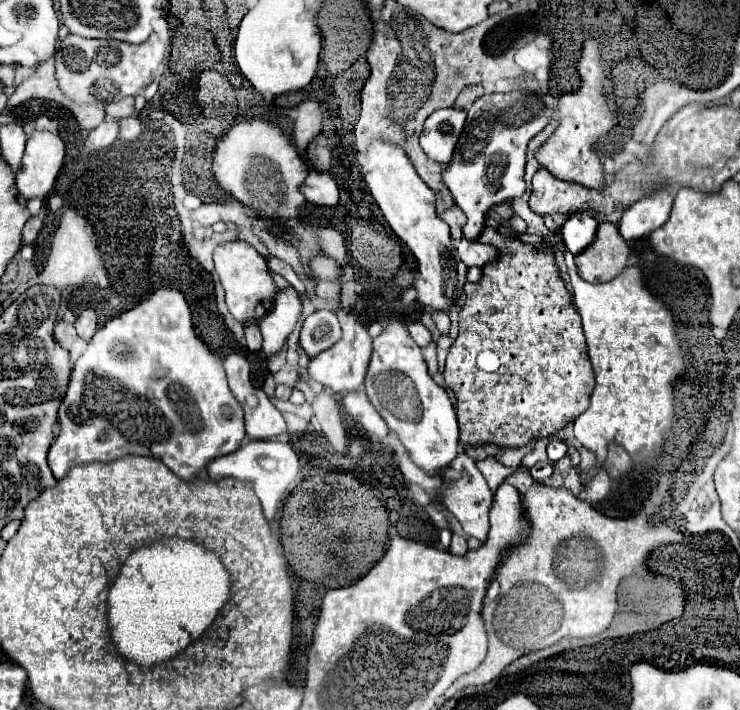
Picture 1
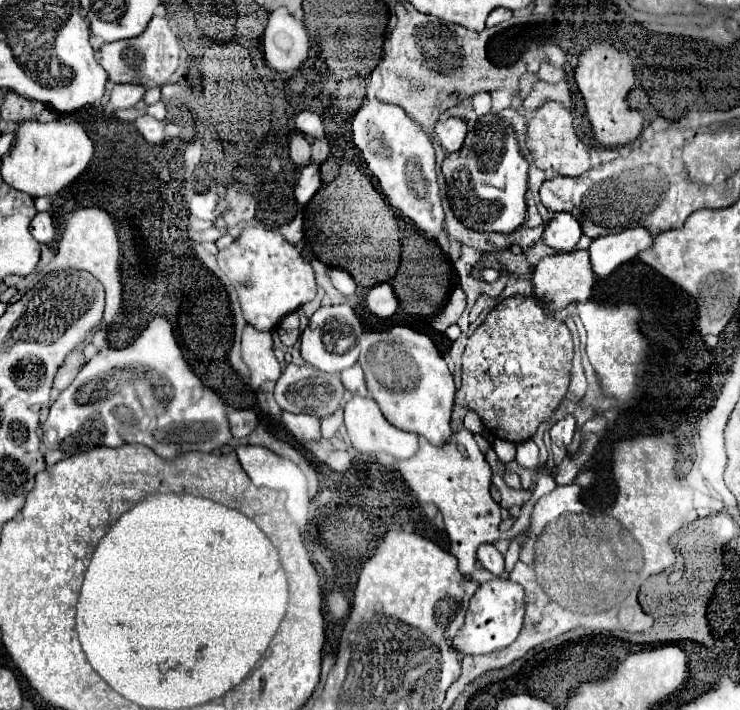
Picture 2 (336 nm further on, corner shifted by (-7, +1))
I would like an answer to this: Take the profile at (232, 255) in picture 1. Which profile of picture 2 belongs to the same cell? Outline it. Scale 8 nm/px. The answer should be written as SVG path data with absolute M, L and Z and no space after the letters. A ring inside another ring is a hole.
M248 226L224 250L218 252L218 266L238 292L244 318L256 330L272 330L276 324L316 296L316 274L312 264L284 236L272 230Z

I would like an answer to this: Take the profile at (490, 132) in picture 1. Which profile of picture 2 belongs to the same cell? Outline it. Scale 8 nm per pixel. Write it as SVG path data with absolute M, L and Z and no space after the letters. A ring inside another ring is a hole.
M486 114L482 118L478 118L476 126L468 132L464 148L458 152L452 152L450 156L446 156L444 164L442 164L442 172L446 176L446 184L448 184L448 200L450 200L450 208L454 212L454 216L470 230L476 232L498 232L498 234L512 234L516 232L524 220L526 220L526 184L528 184L528 162L522 158L520 150L518 150L518 142L514 136L512 126L502 120L496 114Z

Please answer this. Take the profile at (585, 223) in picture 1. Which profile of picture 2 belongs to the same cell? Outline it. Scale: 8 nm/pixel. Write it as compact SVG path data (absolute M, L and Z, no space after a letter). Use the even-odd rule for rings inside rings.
M560 212L544 226L542 242L556 252L570 252L576 248L580 236L582 230L578 220L568 212Z

